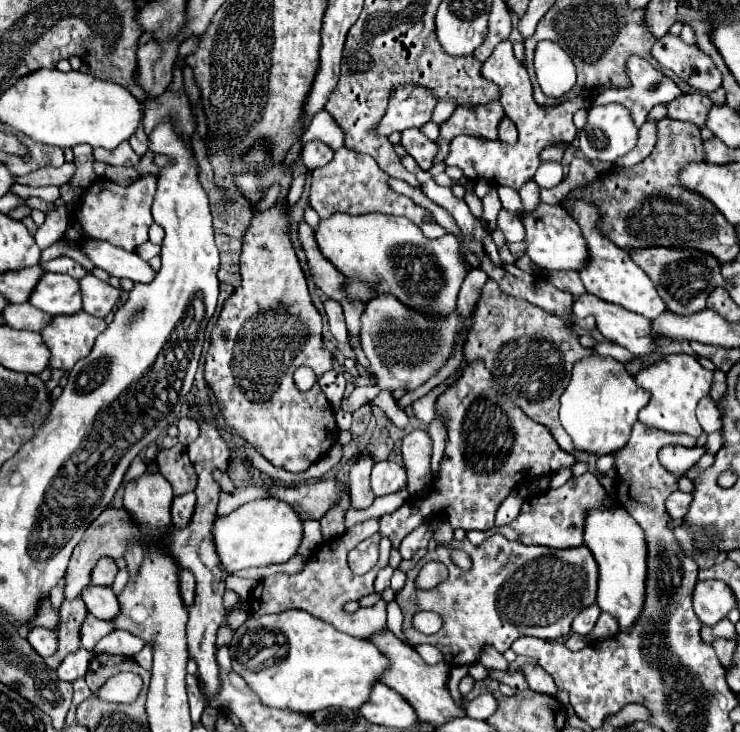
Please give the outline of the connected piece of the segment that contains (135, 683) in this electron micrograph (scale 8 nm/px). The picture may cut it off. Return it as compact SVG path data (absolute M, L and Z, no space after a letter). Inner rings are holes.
M119 673L111 677L103 691L99 691L101 699L115 701L115 703L133 703L141 691L141 677L135 673Z

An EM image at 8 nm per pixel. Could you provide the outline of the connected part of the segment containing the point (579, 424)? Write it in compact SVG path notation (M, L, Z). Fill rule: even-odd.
M593 353L593 355L585 357L585 359L575 361L573 371L571 371L571 379L569 379L569 385L563 391L563 395L561 395L559 421L561 421L563 429L567 431L567 435L573 439L573 445L577 449L595 453L599 457L599 455L613 453L619 447L623 447L623 443L627 443L629 433L631 433L631 427L637 421L639 411L649 403L649 399L651 399L651 393L647 393L645 389L641 389L635 383L635 377L625 369L623 363L619 363L613 357L601 357L601 355Z

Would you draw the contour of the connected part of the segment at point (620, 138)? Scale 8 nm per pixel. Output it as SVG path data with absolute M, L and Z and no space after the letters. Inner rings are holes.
M611 103L603 107L591 107L587 115L587 123L579 133L579 147L583 155L589 161L609 161L615 163L619 157L623 157L627 151L631 151L637 143L637 127L631 119L629 109L625 109L621 103Z

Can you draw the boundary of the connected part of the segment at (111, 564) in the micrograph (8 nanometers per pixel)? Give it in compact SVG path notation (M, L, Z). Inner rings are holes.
M101 559L91 575L91 583L95 585L101 585L101 587L111 587L113 581L115 581L115 575L117 575L117 565L113 559Z

